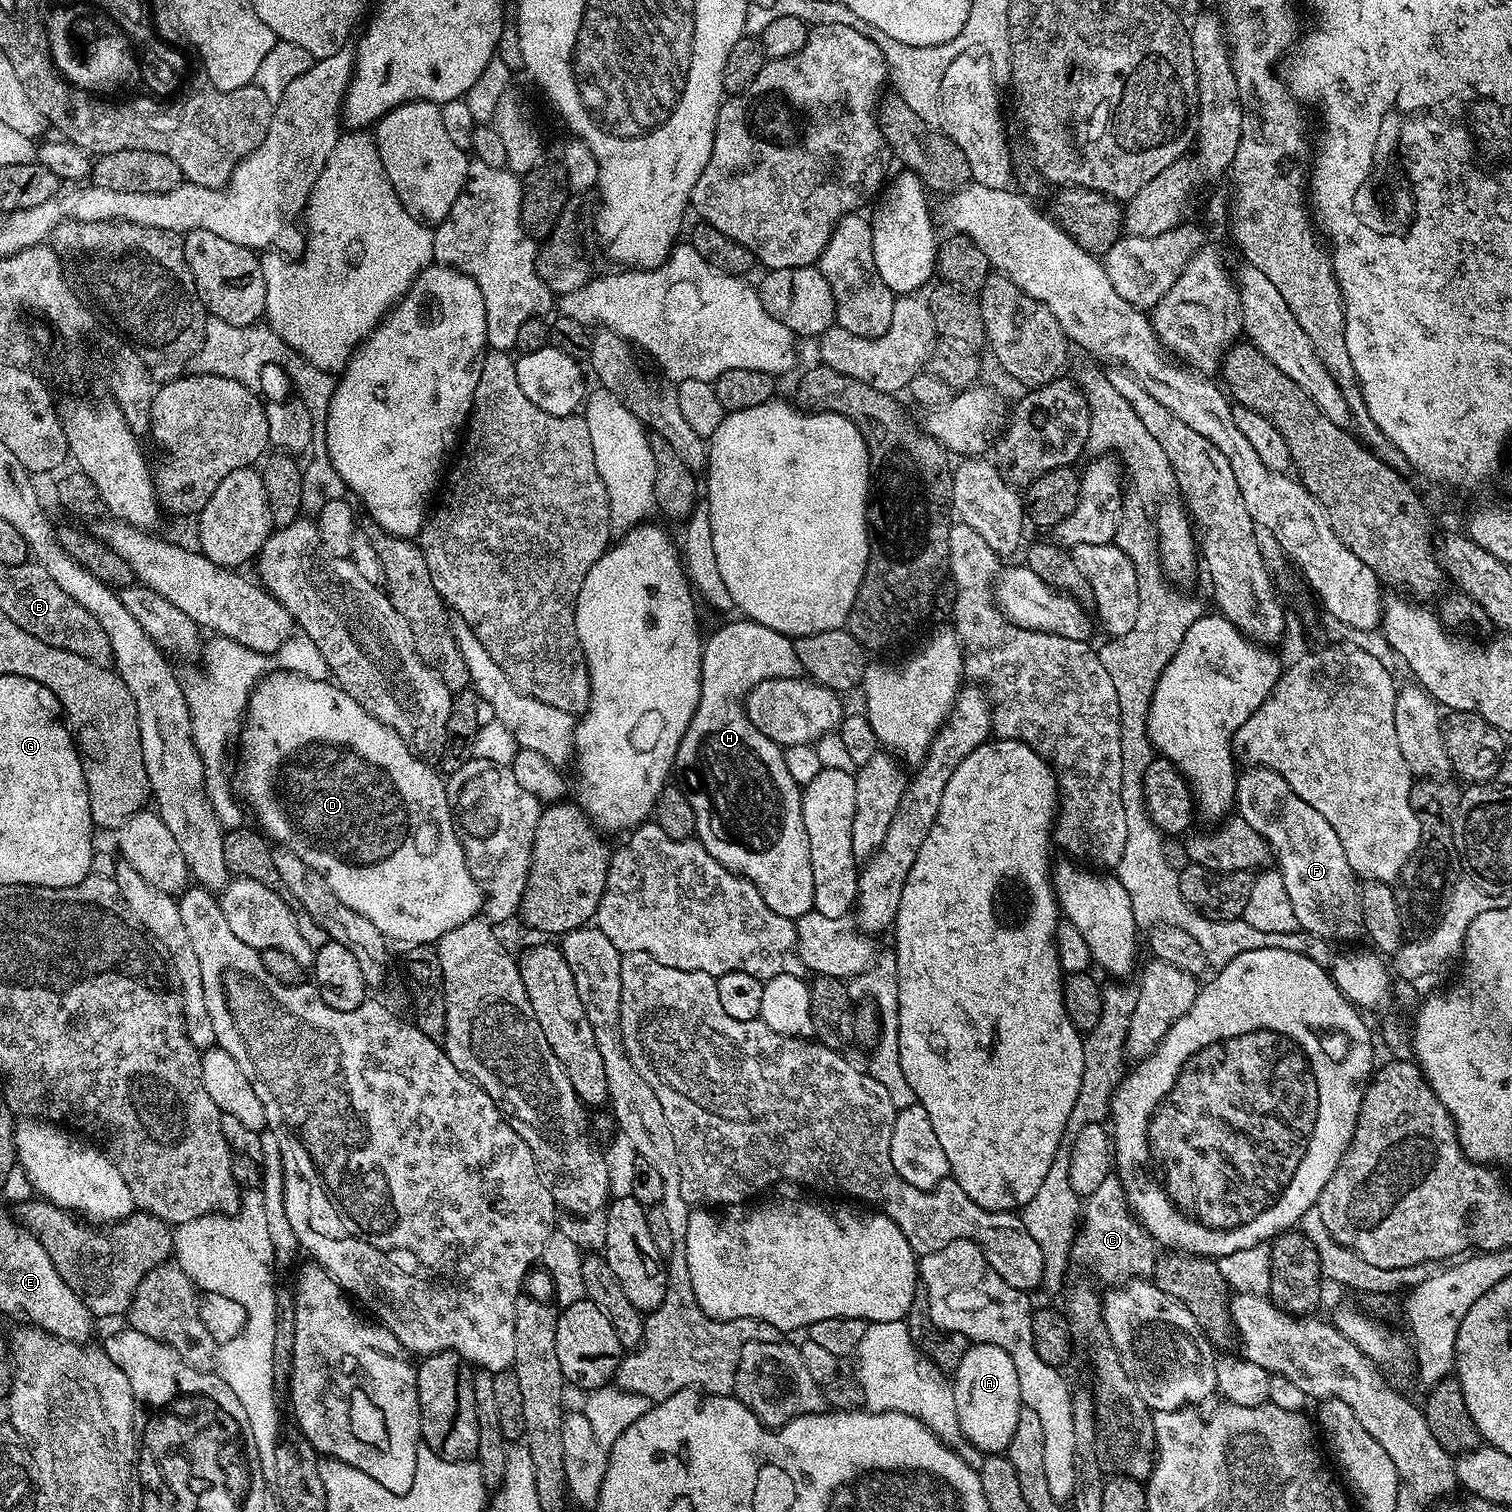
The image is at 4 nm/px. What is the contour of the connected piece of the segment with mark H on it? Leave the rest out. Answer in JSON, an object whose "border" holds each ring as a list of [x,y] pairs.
{"border":[[[739,618],[733,624],[724,624],[717,630],[716,636],[707,637],[706,643],[703,645],[700,654],[700,697],[698,698],[698,706],[694,710],[694,718],[690,718],[690,726],[686,726],[686,734],[682,738],[682,742],[676,751],[675,771],[680,772],[678,777],[679,783],[685,792],[688,793],[688,801],[690,806],[694,806],[694,818],[696,819],[696,836],[704,849],[722,865],[723,868],[729,868],[732,872],[737,872],[740,876],[744,876],[748,881],[756,886],[758,894],[762,894],[762,898],[766,902],[766,906],[770,906],[770,910],[775,912],[784,912],[788,910],[791,904],[804,904],[800,906],[811,906],[814,902],[814,874],[810,870],[810,842],[806,836],[806,826],[802,822],[802,795],[801,785],[794,782],[794,778],[790,778],[790,770],[786,770],[786,762],[784,761],[784,748],[779,744],[775,744],[770,738],[766,738],[766,734],[762,734],[762,730],[758,730],[754,726],[754,722],[750,722],[748,717],[747,699],[748,693],[754,690],[754,686],[761,684],[763,680],[774,680],[777,676],[791,676],[793,678],[801,675],[802,669],[796,653],[796,646],[793,637],[783,636],[780,632],[773,632],[770,626],[762,626],[758,622],[747,618]]]}

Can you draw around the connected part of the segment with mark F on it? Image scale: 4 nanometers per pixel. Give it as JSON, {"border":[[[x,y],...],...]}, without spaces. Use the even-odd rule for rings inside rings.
{"border":[[[1245,767],[1236,778],[1234,808],[1269,844],[1275,867],[1286,882],[1294,918],[1298,918],[1303,931],[1329,942],[1365,935],[1360,884],[1350,862],[1346,862],[1346,850],[1342,850],[1334,826],[1310,802],[1302,802],[1290,790],[1286,778],[1269,768]]]}

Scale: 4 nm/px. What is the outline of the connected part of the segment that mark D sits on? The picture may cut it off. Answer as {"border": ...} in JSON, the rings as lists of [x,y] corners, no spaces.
{"border":[[[293,670],[293,672],[272,672],[265,680],[260,680],[256,684],[256,689],[251,689],[248,696],[248,711],[242,720],[242,727],[238,732],[238,744],[240,740],[240,761],[236,764],[236,772],[234,771],[234,787],[236,795],[241,801],[256,815],[256,820],[259,831],[263,833],[269,841],[275,842],[277,845],[283,846],[291,850],[298,858],[302,858],[302,862],[306,862],[306,866],[310,866],[310,870],[314,870],[320,877],[323,878],[324,884],[330,886],[330,890],[338,898],[338,902],[342,902],[346,906],[350,906],[350,910],[354,910],[358,914],[362,914],[366,918],[370,918],[370,922],[374,922],[374,926],[378,926],[378,930],[389,941],[395,942],[395,940],[401,940],[404,944],[424,944],[420,946],[432,946],[435,945],[442,937],[450,930],[454,930],[458,926],[465,924],[467,920],[473,919],[484,907],[484,897],[486,895],[485,889],[479,884],[474,877],[470,874],[468,869],[468,863],[464,857],[464,851],[460,845],[460,839],[456,833],[456,828],[452,824],[452,811],[448,805],[448,790],[443,779],[439,780],[436,777],[437,769],[431,768],[431,763],[425,762],[423,759],[418,758],[417,753],[413,752],[408,747],[407,742],[403,740],[399,734],[394,731],[393,728],[388,728],[380,721],[377,716],[373,716],[372,713],[367,712],[359,702],[350,695],[349,692],[345,692],[339,684],[335,682],[329,682],[327,684],[324,678],[313,678],[301,674],[299,671]]]}

